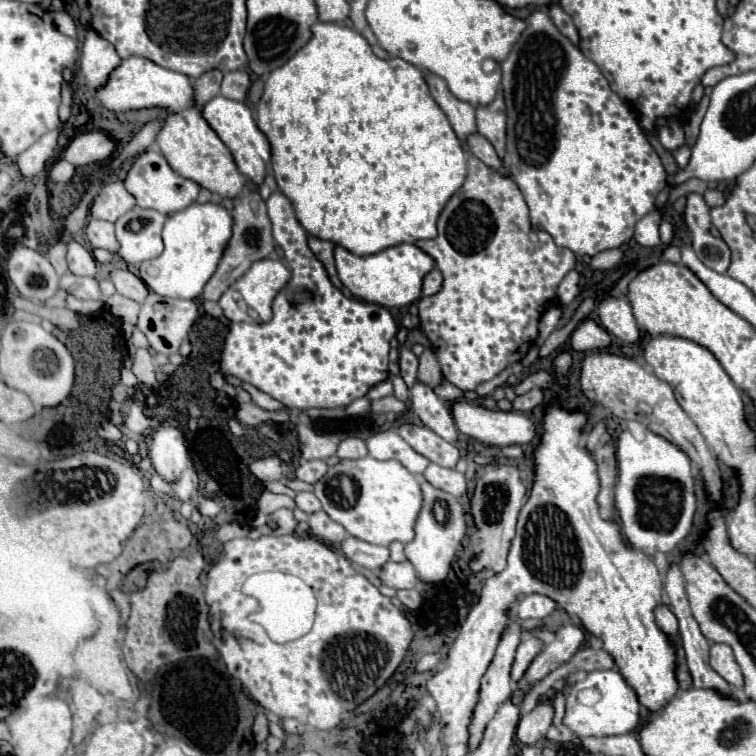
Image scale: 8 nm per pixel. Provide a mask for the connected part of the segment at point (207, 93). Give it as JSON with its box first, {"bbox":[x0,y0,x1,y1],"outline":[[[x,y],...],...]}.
{"bbox":[193,69,223,107],"outline":[[[219,69],[203,73],[199,79],[193,81],[193,103],[195,107],[203,107],[209,99],[219,95],[219,85],[221,85],[223,73]]]}

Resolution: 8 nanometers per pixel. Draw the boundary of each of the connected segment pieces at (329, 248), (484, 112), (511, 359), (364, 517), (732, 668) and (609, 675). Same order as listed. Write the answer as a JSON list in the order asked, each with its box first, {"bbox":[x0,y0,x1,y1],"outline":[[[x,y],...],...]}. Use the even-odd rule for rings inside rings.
[{"bbox":[307,237,343,289],"outline":[[[309,237],[307,243],[309,243],[309,249],[313,251],[313,255],[323,263],[323,267],[325,267],[331,283],[333,283],[337,289],[341,289],[343,285],[341,285],[341,281],[339,281],[339,277],[337,277],[335,263],[333,263],[333,243],[331,243],[331,241],[323,241],[323,239],[319,239],[319,237]]]},{"bbox":[477,91,505,155],"outline":[[[503,91],[497,93],[493,103],[477,107],[477,133],[487,137],[499,155],[505,155],[505,119]]]},{"bbox":[415,157,575,391],"outline":[[[477,157],[467,161],[467,179],[449,199],[437,221],[439,235],[433,241],[417,241],[415,245],[433,257],[435,267],[443,275],[443,287],[431,297],[417,301],[423,333],[431,341],[441,363],[443,377],[461,391],[473,391],[479,383],[493,379],[507,365],[521,361],[539,333],[539,319],[555,299],[561,279],[575,267],[575,253],[557,247],[551,235],[541,227],[533,227],[527,203],[511,177],[503,177],[489,169]]]},{"bbox":[315,457,423,545],"outline":[[[373,457],[343,459],[329,467],[327,475],[315,483],[315,495],[323,511],[341,523],[349,535],[375,545],[389,545],[393,541],[409,543],[415,537],[415,521],[423,503],[421,487],[399,461],[379,461]]]},{"bbox":[711,643,743,689],"outline":[[[725,643],[711,645],[711,667],[735,689],[743,689],[743,675],[741,667],[733,657],[733,649]]]},{"bbox":[563,669,639,737],"outline":[[[617,669],[607,671],[593,671],[583,681],[577,681],[567,691],[567,711],[563,723],[577,735],[577,737],[607,737],[607,735],[621,735],[629,733],[639,725],[639,701],[635,691],[625,683],[623,675]],[[579,689],[595,689],[599,693],[599,701],[591,705],[581,705],[577,701]]]}]

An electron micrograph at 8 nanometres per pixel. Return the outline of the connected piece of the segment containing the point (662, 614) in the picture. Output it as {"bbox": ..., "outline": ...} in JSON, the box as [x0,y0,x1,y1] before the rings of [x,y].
{"bbox":[655,605,677,641],"outline":[[[659,605],[655,609],[655,615],[657,615],[657,625],[661,627],[661,631],[665,631],[675,641],[675,635],[677,635],[677,619],[671,613],[669,605]]]}

